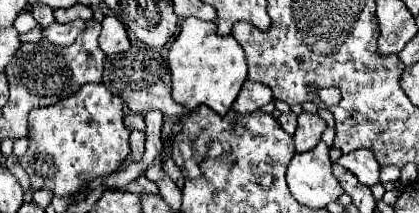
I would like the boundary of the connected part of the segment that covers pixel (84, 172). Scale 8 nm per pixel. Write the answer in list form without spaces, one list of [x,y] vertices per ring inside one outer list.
[[[83,85],[75,95],[59,101],[57,105],[33,109],[29,115],[29,149],[21,159],[23,169],[31,177],[31,189],[51,189],[59,197],[79,193],[97,177],[113,173],[129,155],[131,131],[123,123],[123,101],[107,91],[105,85]]]

